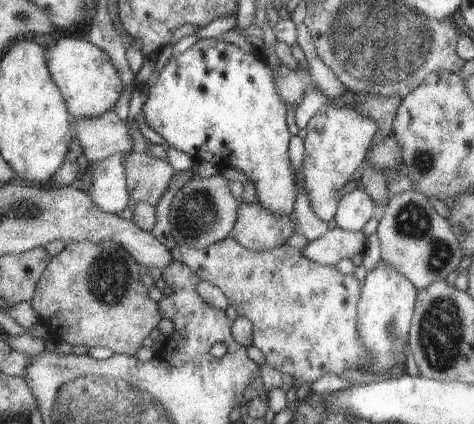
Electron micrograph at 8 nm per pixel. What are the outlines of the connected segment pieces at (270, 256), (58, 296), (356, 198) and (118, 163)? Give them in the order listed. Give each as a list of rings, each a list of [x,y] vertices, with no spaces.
[[[233,236],[201,249],[176,243],[171,255],[174,261],[189,265],[199,279],[221,288],[239,316],[252,320],[253,345],[264,354],[266,366],[311,384],[326,374],[341,376],[349,369],[362,370],[360,362],[362,358],[368,358],[368,352],[362,344],[356,346],[356,302],[360,302],[361,294],[360,282],[355,274],[344,276],[335,265],[322,266],[308,260],[300,249],[289,245],[256,252],[246,248]]]
[[[72,240],[67,242],[64,250],[50,259],[38,280],[32,308],[42,323],[46,322],[52,330],[58,332],[58,338],[72,346],[104,346],[110,348],[113,354],[124,353],[135,356],[142,346],[144,338],[158,326],[162,318],[159,302],[154,302],[148,296],[148,288],[140,284],[140,266],[121,245],[112,240],[88,242],[88,240]]]
[[[364,188],[346,193],[338,203],[335,221],[341,229],[358,232],[374,216],[375,202]]]
[[[132,151],[113,154],[98,161],[92,168],[90,178],[93,182],[88,184],[86,193],[106,214],[118,214],[130,202],[130,195],[125,185],[124,158],[132,154]]]

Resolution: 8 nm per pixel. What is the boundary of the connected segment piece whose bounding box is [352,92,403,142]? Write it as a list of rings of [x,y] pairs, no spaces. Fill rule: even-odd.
[[[366,92],[354,94],[357,101],[352,108],[378,122],[378,140],[382,142],[393,133],[393,120],[402,102],[400,96],[366,96]]]

